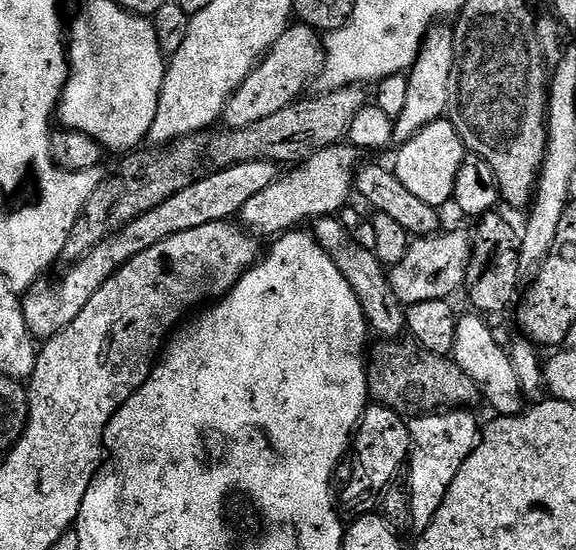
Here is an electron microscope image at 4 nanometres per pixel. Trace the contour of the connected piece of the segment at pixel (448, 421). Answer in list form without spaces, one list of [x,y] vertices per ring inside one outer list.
[[[449,408],[444,412],[434,412],[417,416],[409,422],[409,434],[413,437],[413,449],[407,463],[409,470],[409,499],[413,505],[414,531],[426,530],[435,520],[435,512],[439,512],[439,504],[447,496],[451,488],[451,480],[463,468],[463,464],[471,456],[479,441],[479,425],[473,414],[462,408]]]

